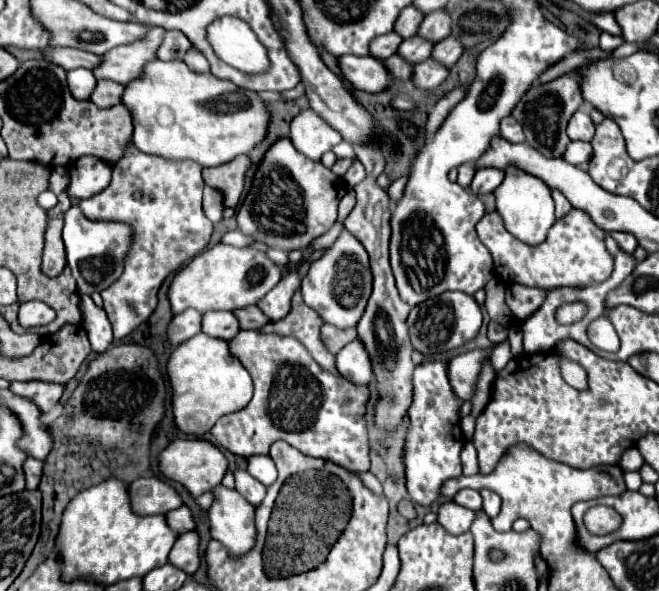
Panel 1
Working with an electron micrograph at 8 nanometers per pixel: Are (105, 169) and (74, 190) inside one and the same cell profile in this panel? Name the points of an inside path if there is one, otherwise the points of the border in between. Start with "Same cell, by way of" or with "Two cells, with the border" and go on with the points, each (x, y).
Same cell, by way of (96, 185)

